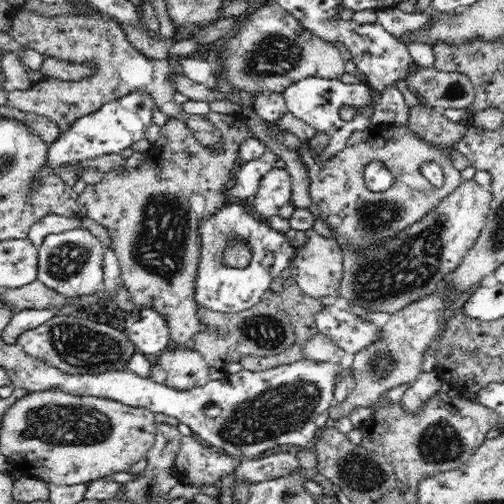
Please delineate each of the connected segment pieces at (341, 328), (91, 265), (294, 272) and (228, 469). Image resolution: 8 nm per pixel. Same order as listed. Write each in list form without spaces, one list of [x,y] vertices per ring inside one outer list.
[[[322,305],[322,310],[316,313],[315,323],[320,333],[330,337],[330,340],[336,341],[338,343],[338,348],[343,348],[345,352],[356,354],[360,349],[363,349],[365,346],[368,346],[370,343],[373,343],[375,340],[379,339],[379,330],[380,321],[375,319],[366,321],[363,317],[356,315],[349,309],[340,309],[336,305]]]
[[[84,228],[60,231],[44,237],[39,246],[39,273],[37,279],[62,296],[76,298],[90,296],[103,286],[103,256],[105,247],[100,239]]]
[[[313,229],[306,231],[308,240],[302,248],[298,249],[296,255],[290,262],[291,276],[297,282],[304,294],[316,299],[322,296],[330,296],[337,292],[343,274],[343,252],[334,237],[324,237],[317,234]]]
[[[183,436],[173,470],[181,482],[194,486],[214,484],[228,478],[239,467],[240,460],[205,444],[196,437]]]

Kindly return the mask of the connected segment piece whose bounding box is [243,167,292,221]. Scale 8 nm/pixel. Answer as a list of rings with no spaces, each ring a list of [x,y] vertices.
[[[275,167],[260,178],[258,192],[243,203],[250,212],[266,221],[279,214],[279,208],[291,202],[292,183],[286,169]]]

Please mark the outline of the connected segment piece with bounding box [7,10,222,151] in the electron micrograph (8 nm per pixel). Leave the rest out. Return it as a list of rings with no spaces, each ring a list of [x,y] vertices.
[[[22,10],[14,14],[12,28],[8,30],[8,33],[24,48],[35,50],[46,57],[76,64],[96,65],[96,73],[92,77],[74,80],[72,83],[66,80],[44,78],[27,90],[9,90],[7,107],[44,116],[44,118],[56,120],[58,126],[68,127],[76,123],[78,118],[97,112],[108,102],[116,101],[132,93],[144,93],[152,97],[155,105],[170,119],[184,121],[197,142],[204,148],[215,151],[218,146],[214,145],[222,142],[220,130],[207,120],[207,116],[186,114],[181,104],[173,101],[177,91],[170,78],[180,76],[178,70],[175,70],[167,59],[150,59],[132,47],[124,31],[102,11],[98,16],[92,14],[92,16],[46,18],[37,12]]]

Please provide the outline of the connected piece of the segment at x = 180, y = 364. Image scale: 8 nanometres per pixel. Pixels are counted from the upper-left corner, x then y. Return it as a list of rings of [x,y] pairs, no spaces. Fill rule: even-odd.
[[[189,345],[185,348],[169,348],[155,357],[156,364],[150,369],[150,379],[166,386],[175,387],[176,390],[190,390],[197,386],[204,386],[210,382],[209,367],[201,354]]]

